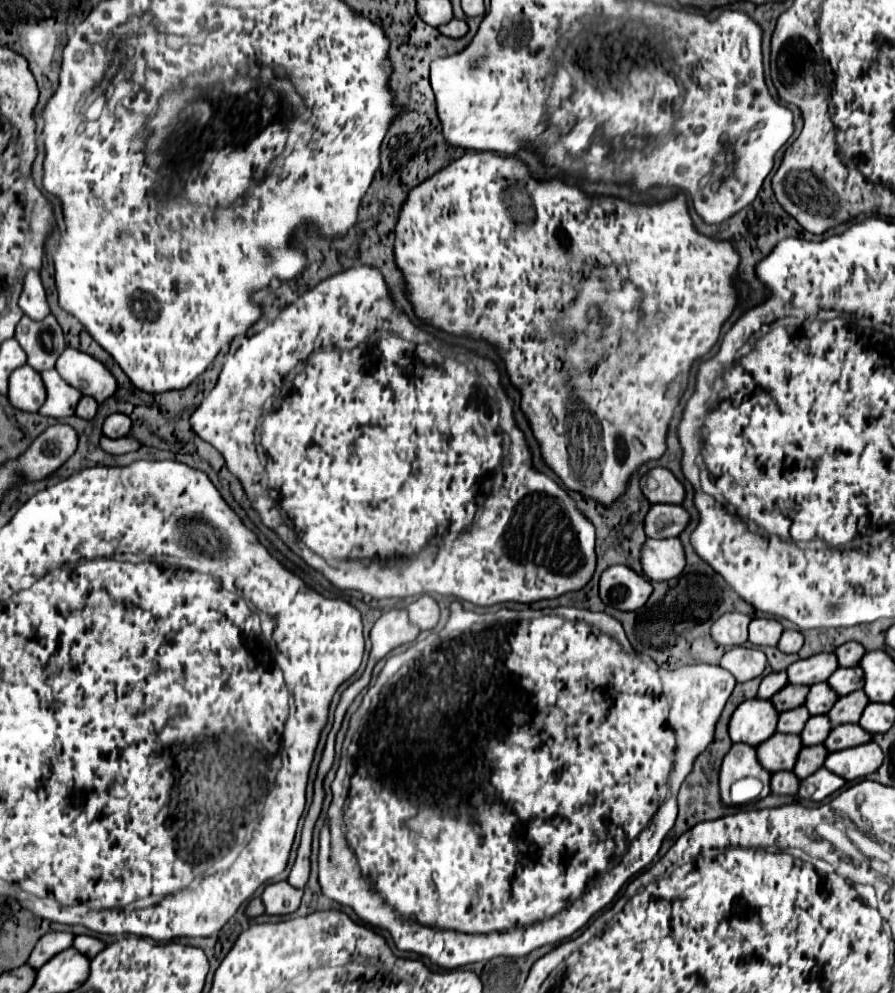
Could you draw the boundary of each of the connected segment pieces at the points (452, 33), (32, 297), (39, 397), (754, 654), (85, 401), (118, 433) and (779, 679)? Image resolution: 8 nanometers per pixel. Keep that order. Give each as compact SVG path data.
M453 18L449 24L441 24L441 28L439 28L439 32L449 36L449 38L461 38L461 36L467 34L467 30L469 30L467 22L465 20L457 20L457 18Z
M29 270L23 280L23 292L19 296L19 308L33 320L43 320L49 314L49 306L45 300L45 288L37 270Z
M29 364L17 368L9 378L9 400L15 408L25 412L37 412L45 402L45 386L37 370Z
M735 646L729 652L723 654L721 668L729 670L737 682L747 682L751 678L757 678L765 666L767 666L767 658L761 650L757 648L747 648L747 646Z
M81 396L79 404L77 404L77 410L75 410L75 414L77 414L79 418L91 420L91 418L95 416L95 412L97 412L97 402L95 402L91 396Z
M111 414L103 422L103 434L107 438L123 438L129 434L129 428L131 428L131 420L125 414Z
M771 672L761 680L757 698L761 700L769 700L775 692L779 692L783 686L787 686L787 674L785 672Z

